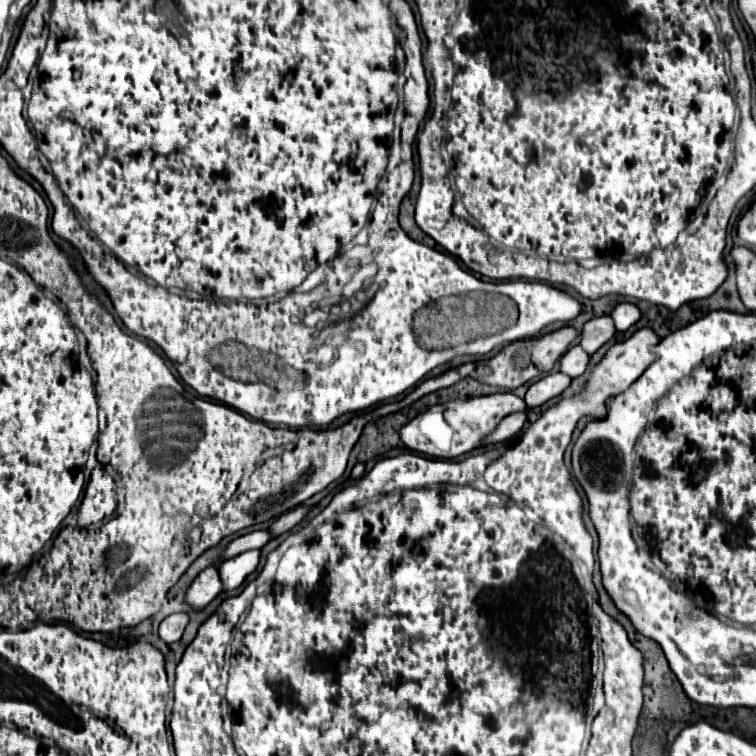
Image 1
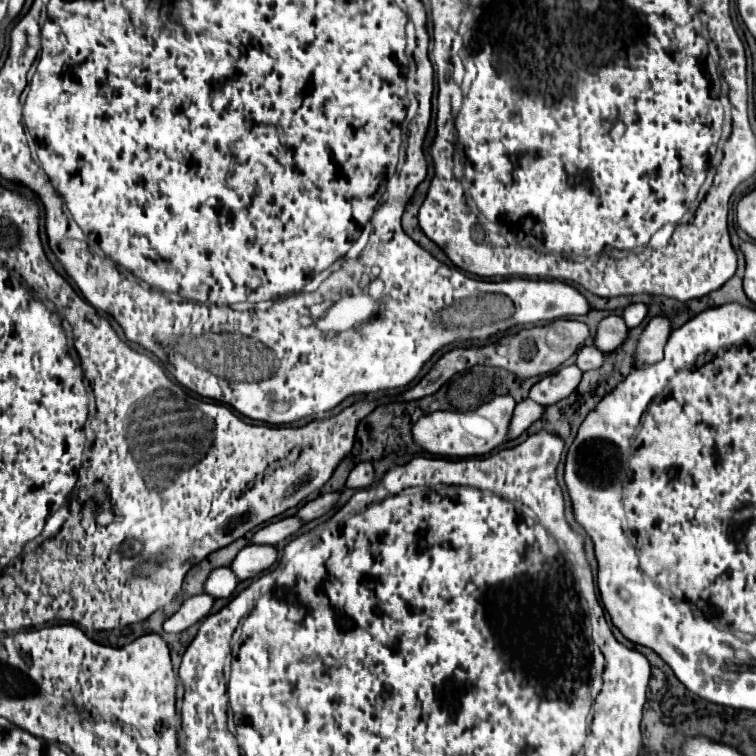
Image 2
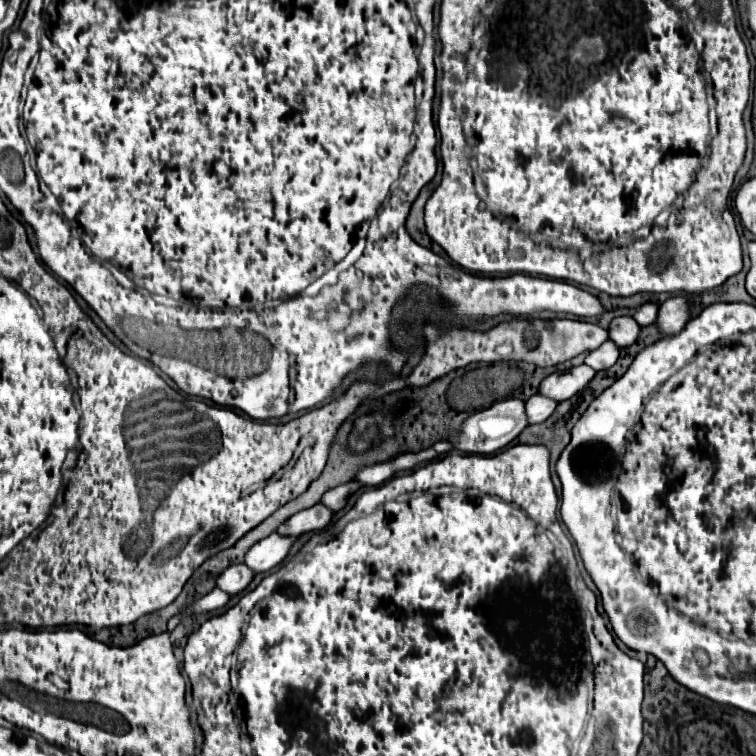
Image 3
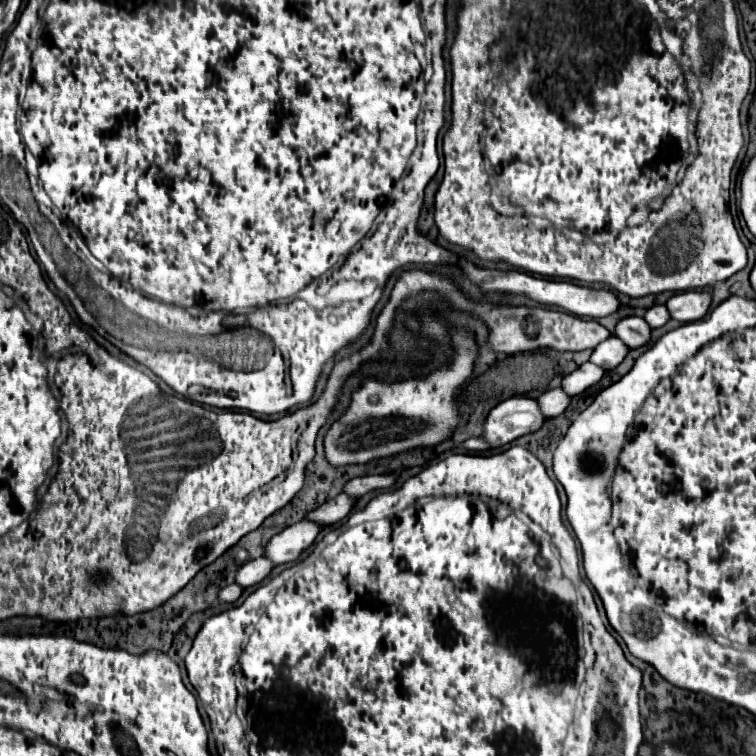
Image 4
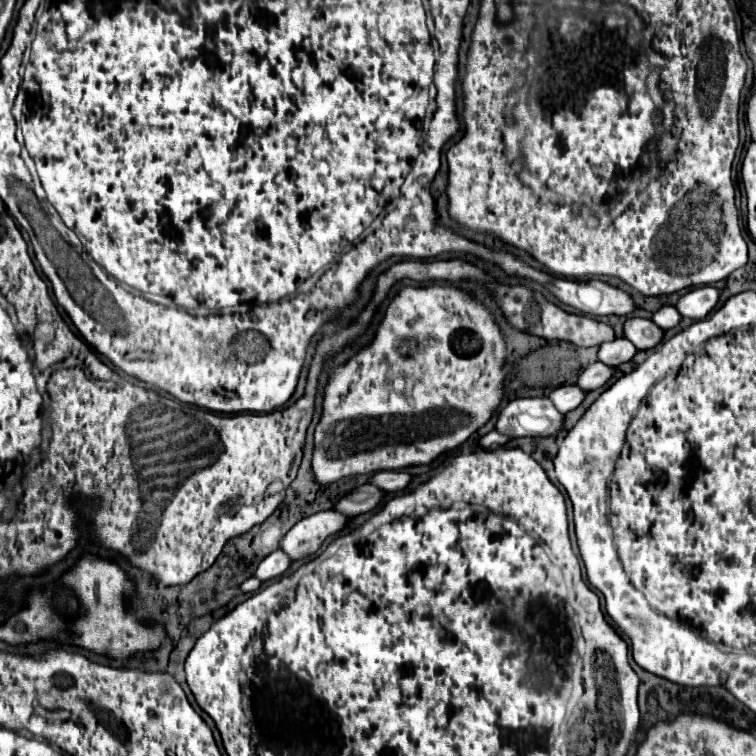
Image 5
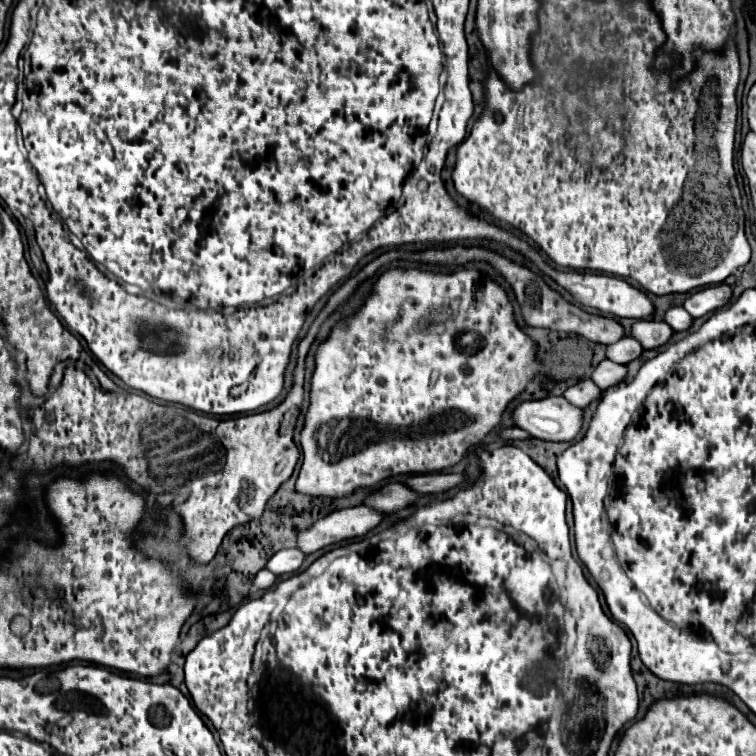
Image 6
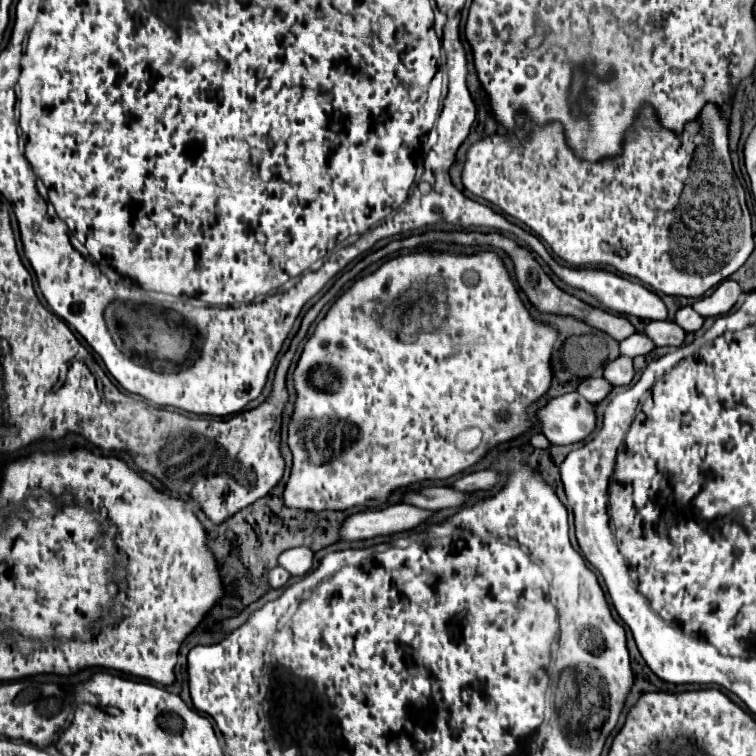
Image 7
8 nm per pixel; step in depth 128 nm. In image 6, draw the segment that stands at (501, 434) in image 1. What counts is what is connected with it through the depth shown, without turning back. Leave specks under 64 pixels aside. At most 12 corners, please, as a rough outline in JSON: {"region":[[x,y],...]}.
{"region":[[580,380],[564,392],[578,408],[600,398],[602,390],[592,380]]}

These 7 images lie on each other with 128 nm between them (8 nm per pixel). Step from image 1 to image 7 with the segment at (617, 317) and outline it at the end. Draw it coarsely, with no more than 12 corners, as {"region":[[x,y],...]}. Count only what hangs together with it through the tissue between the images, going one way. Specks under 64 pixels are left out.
{"region":[[692,306],[676,312],[676,322],[686,332],[702,328],[704,318]]}

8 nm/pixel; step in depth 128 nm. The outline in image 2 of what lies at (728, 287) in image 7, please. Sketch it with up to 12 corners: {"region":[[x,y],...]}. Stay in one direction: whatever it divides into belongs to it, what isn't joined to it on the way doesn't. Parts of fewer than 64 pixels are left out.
{"region":[[652,318],[640,336],[634,366],[662,360],[672,322]]}

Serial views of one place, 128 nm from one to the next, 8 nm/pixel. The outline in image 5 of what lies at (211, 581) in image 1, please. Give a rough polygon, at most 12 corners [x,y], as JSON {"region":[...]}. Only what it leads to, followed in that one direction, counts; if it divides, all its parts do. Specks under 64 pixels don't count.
{"region":[[276,550],[266,556],[254,576],[268,582],[290,568],[292,558]]}

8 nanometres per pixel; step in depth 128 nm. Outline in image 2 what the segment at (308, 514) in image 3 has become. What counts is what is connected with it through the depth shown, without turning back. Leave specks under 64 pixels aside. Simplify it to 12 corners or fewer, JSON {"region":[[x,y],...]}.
{"region":[[298,516],[258,530],[252,542],[278,544],[304,526]]}

